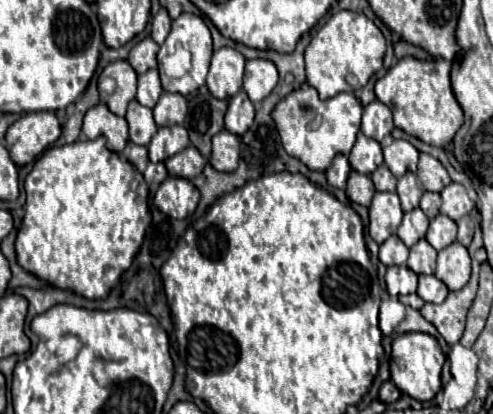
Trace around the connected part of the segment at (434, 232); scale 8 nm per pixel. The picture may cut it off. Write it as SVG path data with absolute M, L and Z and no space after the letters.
M437 215L427 231L425 237L437 251L441 251L443 247L451 245L457 239L457 223L453 219L449 219L447 215Z

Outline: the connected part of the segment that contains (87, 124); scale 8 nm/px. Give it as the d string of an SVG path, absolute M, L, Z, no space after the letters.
M103 103L91 107L85 113L83 133L87 139L105 135L107 147L115 153L121 153L129 141L129 125L127 125L125 117L115 117L115 113L111 113L107 109L107 105L103 105Z

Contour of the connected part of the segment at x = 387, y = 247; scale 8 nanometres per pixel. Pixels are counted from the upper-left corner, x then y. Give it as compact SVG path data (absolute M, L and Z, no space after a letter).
M391 235L385 243L381 243L379 247L379 259L383 265L405 265L409 257L409 247L403 245L403 241L399 241L397 235Z

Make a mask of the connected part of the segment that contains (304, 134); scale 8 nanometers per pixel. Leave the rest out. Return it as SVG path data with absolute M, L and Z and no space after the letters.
M307 83L283 97L271 113L285 151L315 171L325 171L337 153L349 155L361 127L361 115L363 105L353 93L339 93L321 101L317 89Z

